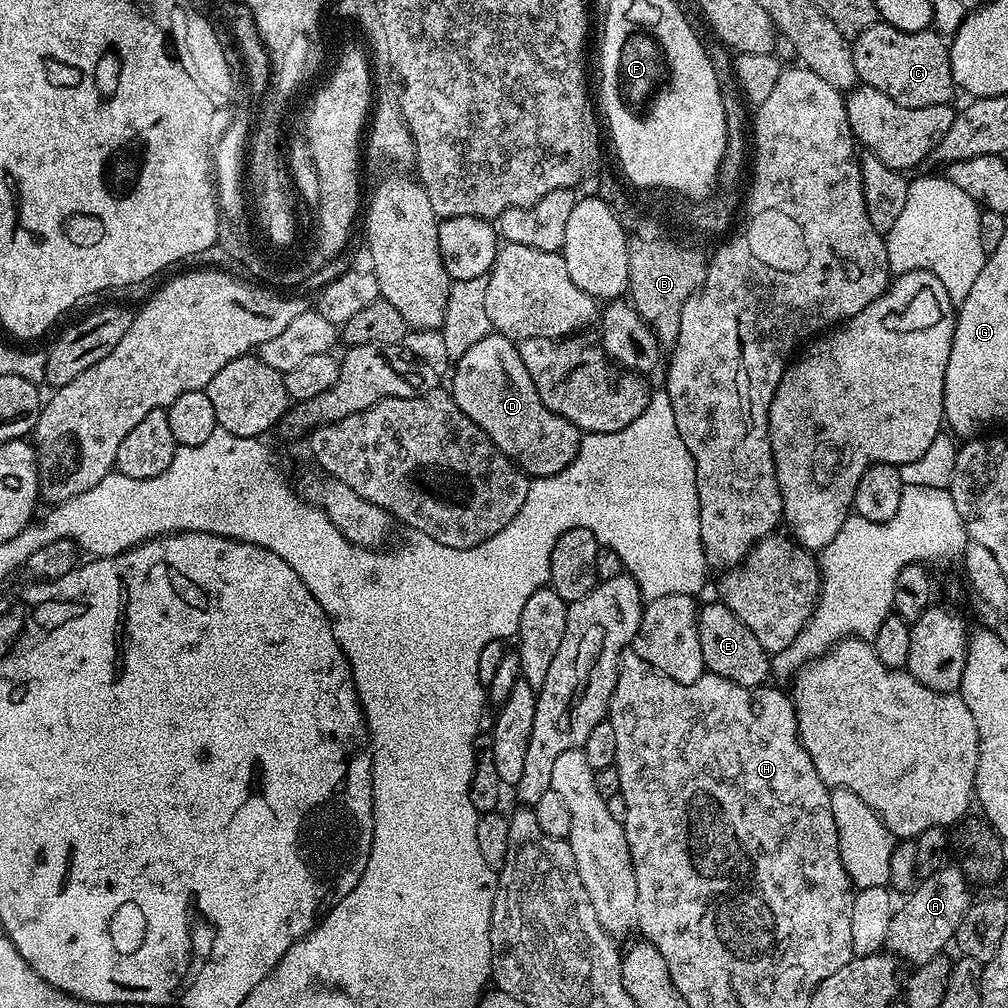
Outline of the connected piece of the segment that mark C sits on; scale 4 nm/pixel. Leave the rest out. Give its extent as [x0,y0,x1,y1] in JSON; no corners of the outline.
[852,22,957,108]

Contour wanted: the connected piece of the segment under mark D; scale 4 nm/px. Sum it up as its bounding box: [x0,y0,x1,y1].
[450,334,581,477]

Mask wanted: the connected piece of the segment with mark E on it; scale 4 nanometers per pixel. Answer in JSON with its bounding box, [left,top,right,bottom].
[696,602,770,688]

